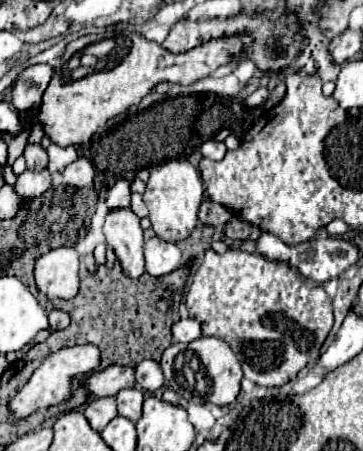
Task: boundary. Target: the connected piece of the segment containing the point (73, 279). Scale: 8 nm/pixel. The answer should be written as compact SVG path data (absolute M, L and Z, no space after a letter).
M58 247L36 261L34 279L48 299L72 299L78 293L80 257L74 247Z

